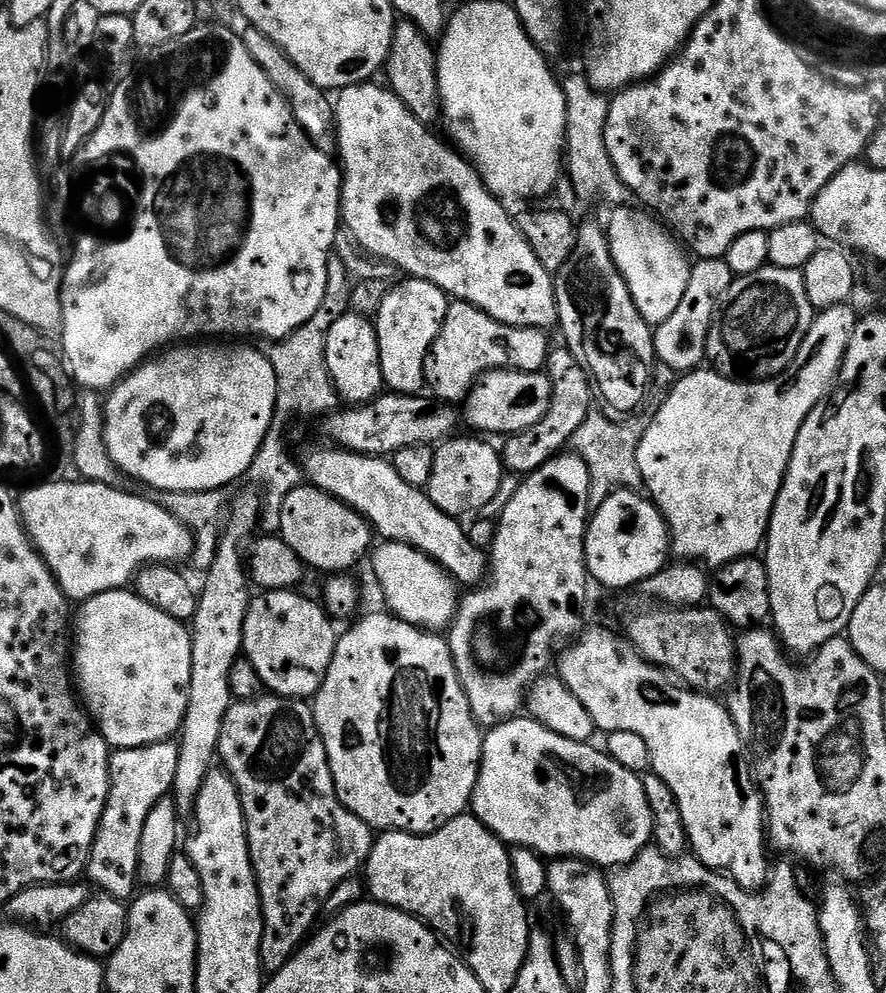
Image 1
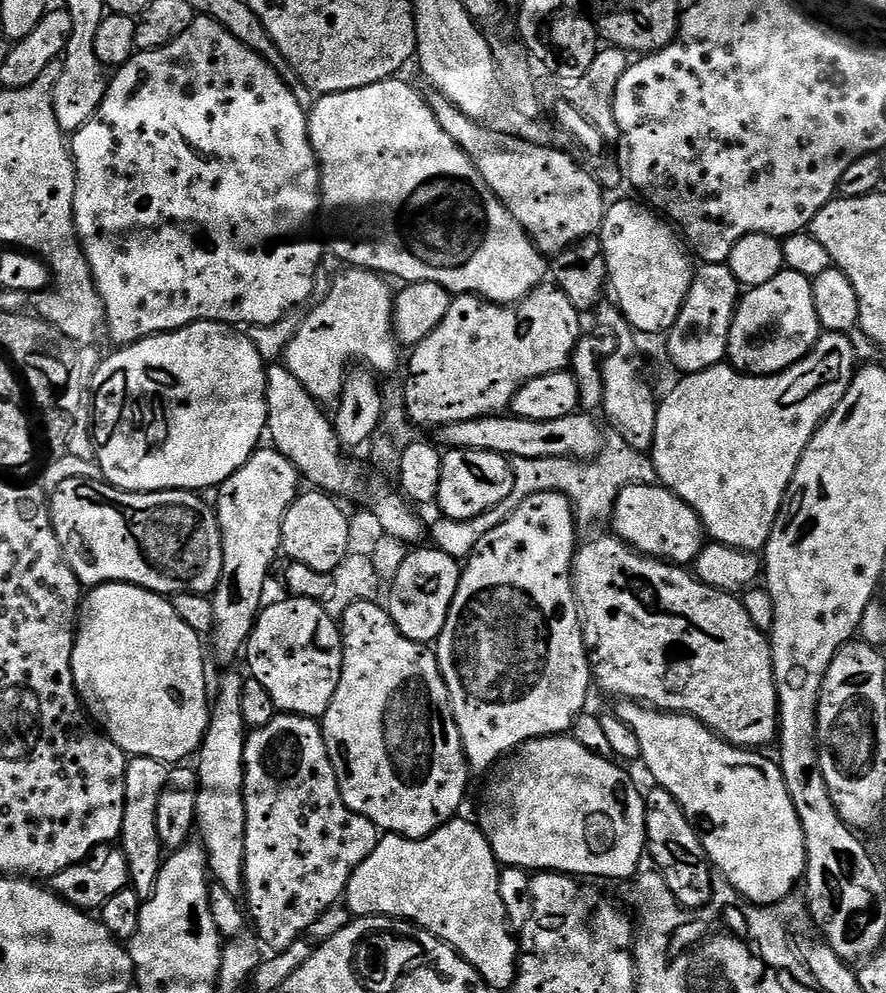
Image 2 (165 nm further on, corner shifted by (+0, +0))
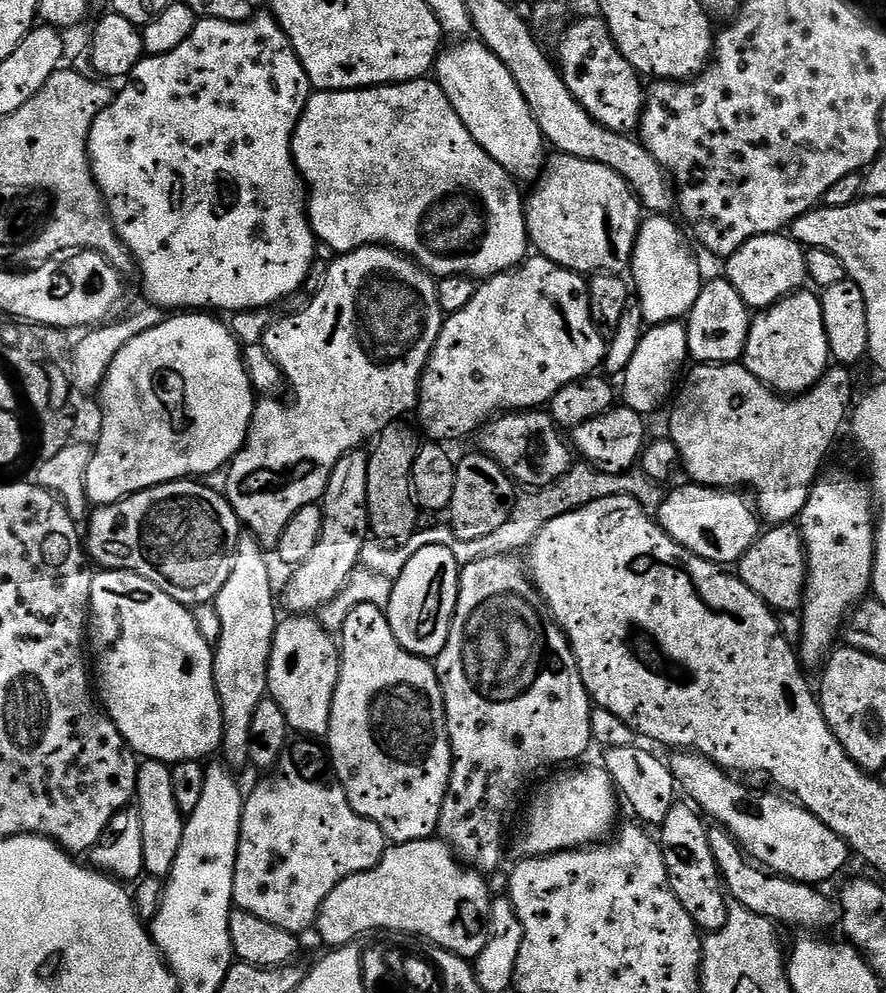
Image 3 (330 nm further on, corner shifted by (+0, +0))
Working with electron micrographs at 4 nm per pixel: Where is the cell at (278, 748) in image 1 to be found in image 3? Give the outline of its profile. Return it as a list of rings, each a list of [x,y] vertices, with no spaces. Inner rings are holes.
[[[308,738],[293,739],[280,755],[278,771],[272,774],[277,776],[270,777],[265,784],[247,793],[234,870],[232,899],[235,907],[293,934],[301,934],[315,925],[322,902],[334,886],[354,874],[378,866],[384,851],[390,847],[383,830],[370,822],[370,818],[362,818],[362,814],[350,806],[346,790],[340,785],[325,749],[316,744],[319,743]]]

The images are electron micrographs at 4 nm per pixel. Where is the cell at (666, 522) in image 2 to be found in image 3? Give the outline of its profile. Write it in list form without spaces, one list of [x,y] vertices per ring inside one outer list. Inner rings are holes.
[[[684,482],[660,504],[658,523],[686,550],[698,558],[706,558],[711,564],[732,566],[750,550],[750,546],[762,531],[762,520],[757,509],[736,490],[708,488],[705,484]]]

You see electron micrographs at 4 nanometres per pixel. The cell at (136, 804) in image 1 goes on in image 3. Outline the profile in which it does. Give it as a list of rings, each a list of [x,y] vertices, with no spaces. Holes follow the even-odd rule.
[[[145,759],[136,770],[136,795],[134,807],[142,818],[142,858],[144,871],[150,876],[167,878],[174,870],[178,850],[182,847],[185,813],[180,811],[174,794],[174,778],[169,765],[163,760]]]

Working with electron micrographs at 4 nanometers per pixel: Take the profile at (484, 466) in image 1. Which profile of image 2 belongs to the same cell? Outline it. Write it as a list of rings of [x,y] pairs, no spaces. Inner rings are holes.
[[[448,450],[442,455],[442,482],[438,482],[436,504],[449,520],[469,520],[494,510],[502,498],[514,490],[514,474],[509,457],[493,452]]]

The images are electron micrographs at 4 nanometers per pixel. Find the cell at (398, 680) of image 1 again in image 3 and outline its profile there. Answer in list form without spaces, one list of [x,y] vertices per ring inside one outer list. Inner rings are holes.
[[[362,604],[354,606],[346,618],[342,631],[344,644],[339,649],[340,677],[333,694],[333,706],[330,710],[330,724],[326,737],[326,752],[330,757],[333,771],[336,772],[340,785],[346,790],[346,798],[350,806],[362,818],[370,818],[383,830],[389,841],[405,844],[411,840],[426,840],[437,835],[440,827],[440,815],[444,799],[448,793],[448,783],[452,777],[452,743],[448,737],[448,716],[444,712],[444,695],[440,689],[440,679],[436,676],[435,667],[427,659],[405,650],[394,636],[385,609],[378,606]]]

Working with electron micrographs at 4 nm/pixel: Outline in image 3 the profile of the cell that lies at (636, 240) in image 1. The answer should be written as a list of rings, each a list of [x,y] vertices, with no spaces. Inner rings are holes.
[[[664,214],[649,215],[641,223],[636,245],[632,248],[630,280],[634,285],[634,296],[639,303],[640,313],[644,315],[644,323],[648,326],[670,324],[687,317],[694,302],[698,302],[702,287],[700,264],[692,253],[693,245],[685,229],[675,219],[668,219],[672,218]]]

